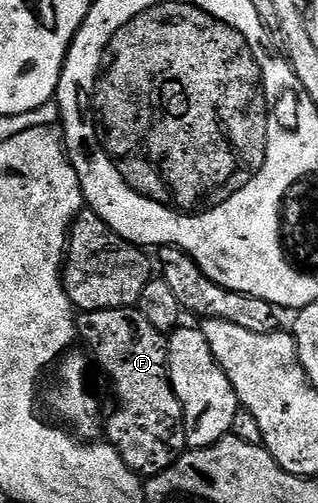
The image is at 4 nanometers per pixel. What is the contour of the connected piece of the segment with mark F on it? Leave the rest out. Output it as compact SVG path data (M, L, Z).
M137 307L82 312L76 318L76 323L80 340L85 340L84 348L91 354L96 368L98 365L113 380L113 389L117 392L118 413L113 413L110 417L108 414L107 417L108 444L116 449L123 463L127 463L129 470L138 477L142 479L157 477L170 469L187 449L185 412L169 381L169 346L166 334L156 330Z

